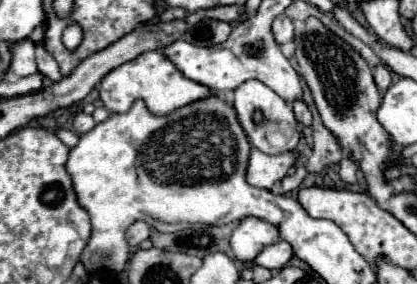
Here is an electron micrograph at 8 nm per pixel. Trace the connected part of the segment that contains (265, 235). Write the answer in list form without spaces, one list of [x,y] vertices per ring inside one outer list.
[[[247,216],[231,234],[231,252],[241,262],[251,262],[263,246],[279,242],[279,230],[261,218]]]

